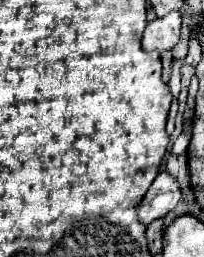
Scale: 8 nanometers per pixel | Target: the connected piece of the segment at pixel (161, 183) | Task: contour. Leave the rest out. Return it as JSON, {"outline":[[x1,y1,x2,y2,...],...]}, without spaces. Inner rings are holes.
{"outline":[[166,170,160,172,152,182,152,188,144,196,142,204,138,206,140,222,150,224,156,218,164,218,180,202,180,198,182,198,182,192,176,178]]}

